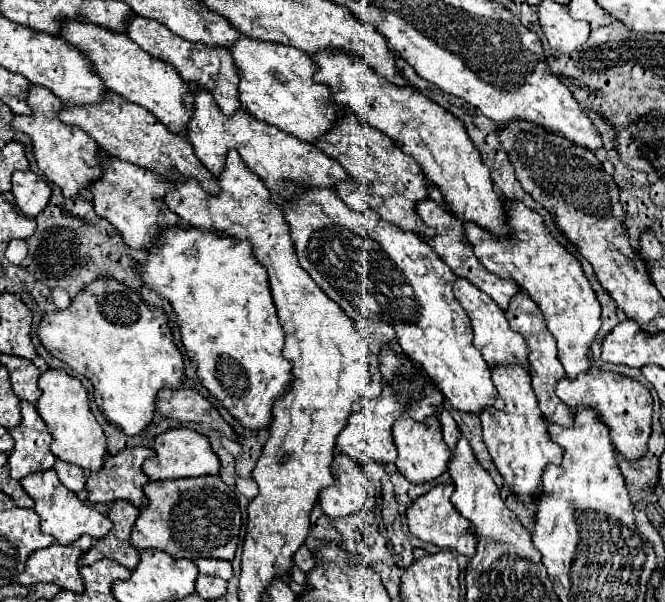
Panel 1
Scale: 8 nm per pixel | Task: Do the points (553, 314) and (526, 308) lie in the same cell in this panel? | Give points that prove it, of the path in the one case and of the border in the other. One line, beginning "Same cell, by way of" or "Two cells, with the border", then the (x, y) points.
Two cells, with the border (521, 290), (527, 292), (530, 299), (540, 308), (546, 322), (546, 327), (556, 340), (558, 359), (564, 368), (565, 378)

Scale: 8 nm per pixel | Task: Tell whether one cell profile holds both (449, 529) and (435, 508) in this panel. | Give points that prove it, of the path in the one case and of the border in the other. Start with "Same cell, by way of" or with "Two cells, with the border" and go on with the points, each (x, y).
Same cell, by way of (441, 520)

